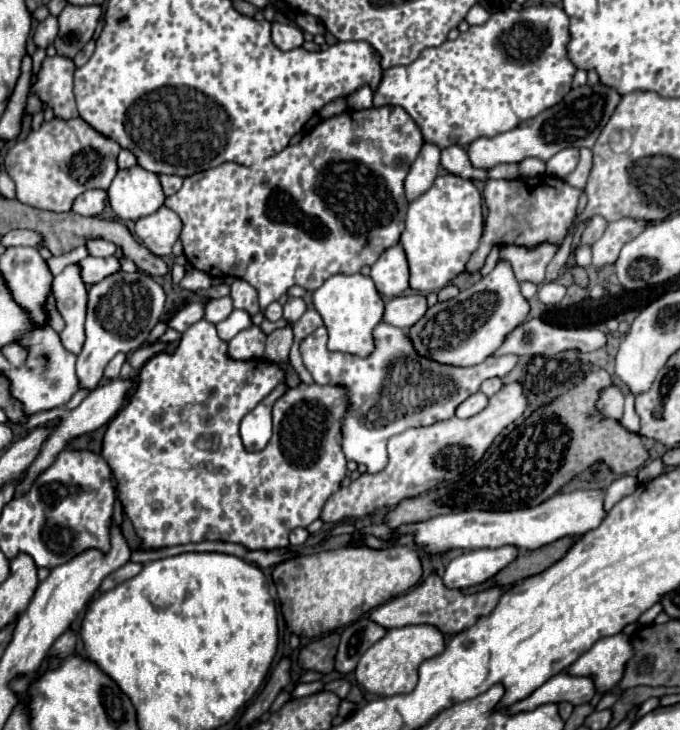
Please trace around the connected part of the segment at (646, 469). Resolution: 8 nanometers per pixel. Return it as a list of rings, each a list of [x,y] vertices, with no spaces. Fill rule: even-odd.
[[[654,459],[654,461],[648,461],[640,471],[638,471],[638,481],[640,483],[646,483],[646,481],[652,481],[652,479],[656,479],[658,475],[662,475],[664,473],[664,465],[662,465],[662,461],[660,459]]]

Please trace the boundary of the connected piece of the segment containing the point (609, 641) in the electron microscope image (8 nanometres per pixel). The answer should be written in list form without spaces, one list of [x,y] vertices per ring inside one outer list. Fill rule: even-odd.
[[[612,635],[596,641],[572,663],[566,673],[572,677],[590,677],[596,693],[610,691],[624,675],[624,665],[632,657],[632,645],[626,635]]]

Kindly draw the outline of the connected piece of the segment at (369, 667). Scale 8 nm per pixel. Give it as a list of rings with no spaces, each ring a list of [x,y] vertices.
[[[406,625],[400,629],[388,629],[386,635],[376,641],[358,661],[356,681],[376,695],[400,695],[410,693],[418,681],[418,667],[422,661],[436,657],[444,649],[444,635],[434,625]]]

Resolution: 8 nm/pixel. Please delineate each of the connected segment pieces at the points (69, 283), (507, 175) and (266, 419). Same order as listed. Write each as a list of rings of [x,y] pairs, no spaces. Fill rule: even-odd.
[[[78,263],[68,265],[62,273],[54,277],[52,293],[56,297],[56,307],[62,313],[66,327],[60,333],[60,341],[66,351],[78,355],[82,351],[84,321],[86,321],[86,285],[78,277]]]
[[[496,165],[494,169],[488,169],[490,179],[516,179],[518,177],[518,165]]]
[[[280,383],[264,401],[252,409],[240,425],[242,443],[248,451],[262,451],[272,437],[272,405],[288,391],[286,383]]]

